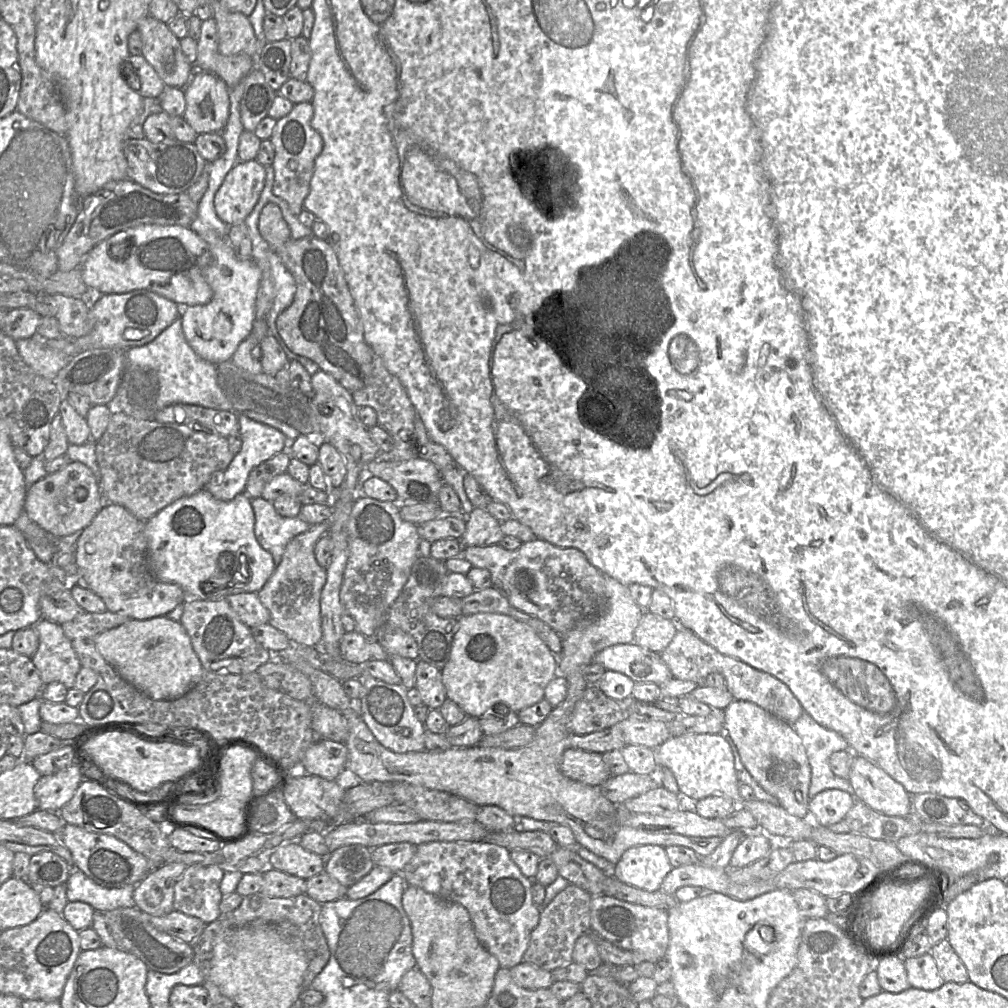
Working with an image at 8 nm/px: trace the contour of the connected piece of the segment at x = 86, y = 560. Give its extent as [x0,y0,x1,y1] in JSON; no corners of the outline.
[75,503,185,620]

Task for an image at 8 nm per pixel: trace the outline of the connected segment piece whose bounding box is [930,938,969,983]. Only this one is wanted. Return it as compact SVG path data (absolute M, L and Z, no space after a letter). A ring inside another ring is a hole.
M947 938L934 944L930 950L939 974L946 982L964 983L969 980L963 962L950 945Z

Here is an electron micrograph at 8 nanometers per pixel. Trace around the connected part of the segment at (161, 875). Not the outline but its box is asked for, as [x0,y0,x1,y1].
[133,863,187,916]

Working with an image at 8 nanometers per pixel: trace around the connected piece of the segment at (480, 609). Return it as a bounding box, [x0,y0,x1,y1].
[461,587,512,615]

